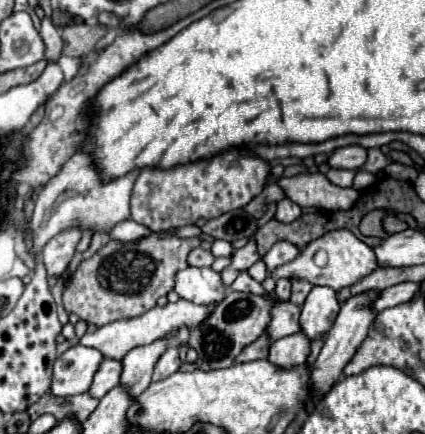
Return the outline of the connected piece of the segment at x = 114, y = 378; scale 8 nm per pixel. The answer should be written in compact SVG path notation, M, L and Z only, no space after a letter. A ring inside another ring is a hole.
M104 360L94 374L94 382L88 388L88 394L92 398L102 398L106 392L110 392L120 382L120 362L108 362Z

